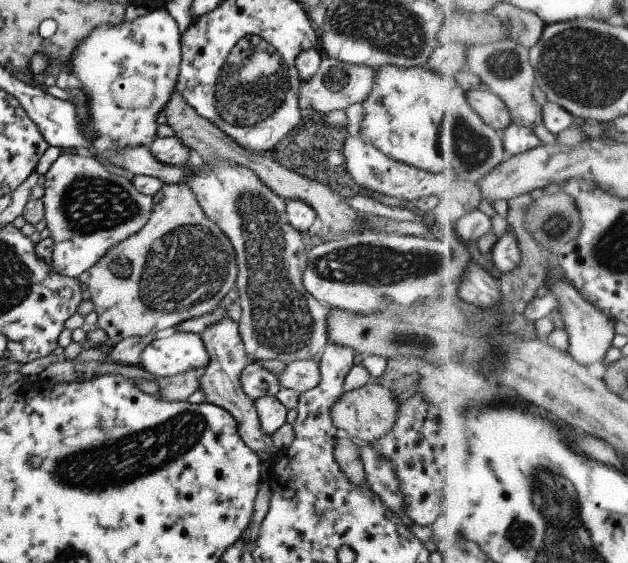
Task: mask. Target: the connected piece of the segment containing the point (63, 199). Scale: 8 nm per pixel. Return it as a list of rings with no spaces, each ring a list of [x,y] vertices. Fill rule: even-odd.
[[[59,155],[44,176],[42,221],[51,239],[48,264],[55,275],[77,278],[95,265],[107,249],[137,233],[151,215],[151,196],[138,193],[130,181],[110,173],[91,156]]]

